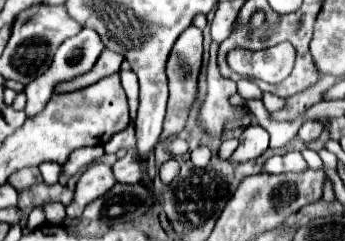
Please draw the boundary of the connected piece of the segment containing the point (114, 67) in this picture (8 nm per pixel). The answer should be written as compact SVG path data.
M104 50L104 52L100 54L98 62L94 64L94 68L92 68L88 74L80 76L80 78L74 78L74 80L70 80L70 82L58 84L58 86L54 88L54 92L72 92L72 90L80 90L80 88L86 88L86 86L98 82L100 78L106 78L106 76L110 76L110 74L116 74L116 72L120 70L122 60L124 60L122 54L112 52L112 50Z

